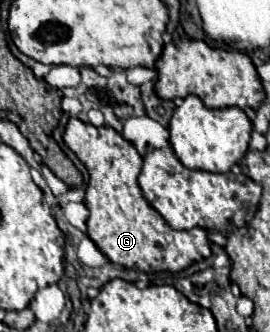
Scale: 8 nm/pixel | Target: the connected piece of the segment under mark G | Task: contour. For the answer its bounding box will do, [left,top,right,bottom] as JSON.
[62,118,212,272]

